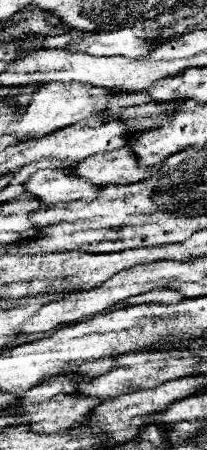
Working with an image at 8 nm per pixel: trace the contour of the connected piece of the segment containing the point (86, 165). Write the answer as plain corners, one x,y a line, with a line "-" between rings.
118,148
118,150
112,150
112,152
104,152
104,154
96,154
96,156
86,158
76,168
72,168
72,172
74,172
74,176
80,176
84,180
90,180
92,184
102,186
102,184
132,184
132,182
138,182
138,180
144,180
146,176
150,176
150,172
154,172
156,168
158,166
138,168
130,148

